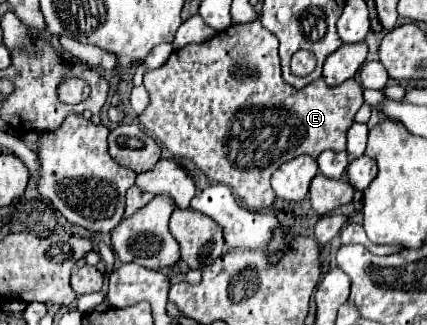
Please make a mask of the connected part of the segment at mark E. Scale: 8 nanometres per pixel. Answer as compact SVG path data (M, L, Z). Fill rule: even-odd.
M260 19L232 25L204 43L192 43L174 51L162 67L144 75L144 87L150 93L150 105L140 113L140 123L146 131L174 153L174 157L192 159L208 179L230 187L252 211L268 209L274 203L276 195L270 187L270 177L284 161L298 155L318 159L318 155L326 149L346 151L346 131L364 103L360 97L362 87L354 79L348 79L338 87L328 87L322 79L316 79L304 89L294 89L286 83L280 71L278 39L262 27ZM266 105L268 119L260 119L260 111L256 107ZM246 107L258 117L246 117Z

